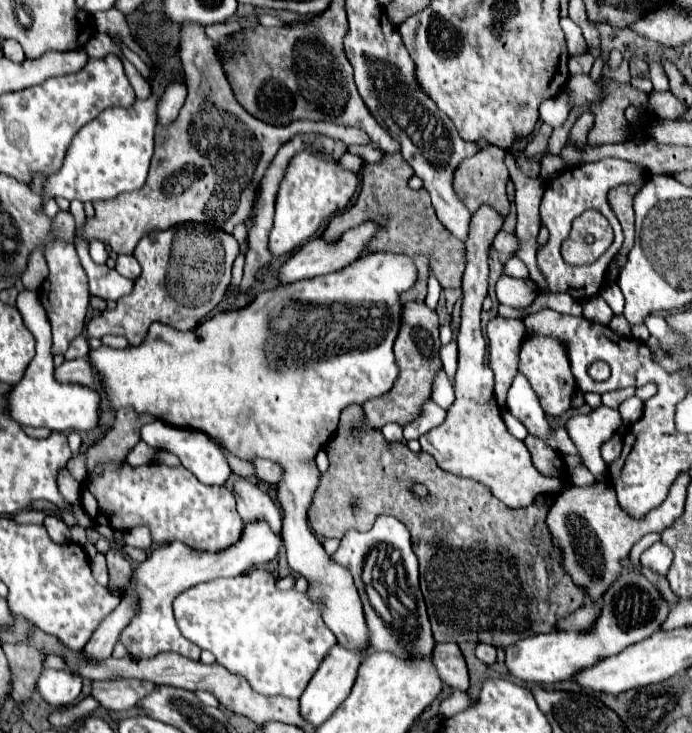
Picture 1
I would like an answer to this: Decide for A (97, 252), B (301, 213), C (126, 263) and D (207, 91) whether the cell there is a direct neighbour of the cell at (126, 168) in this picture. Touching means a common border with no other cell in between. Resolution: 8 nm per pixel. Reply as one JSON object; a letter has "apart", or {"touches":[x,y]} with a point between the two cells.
{"A":"apart","B":"apart","C":"apart","D":{"touches":[146,176]}}

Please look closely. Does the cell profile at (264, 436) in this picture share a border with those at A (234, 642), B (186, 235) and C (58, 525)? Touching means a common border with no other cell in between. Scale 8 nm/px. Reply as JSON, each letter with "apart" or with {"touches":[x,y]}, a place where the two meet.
{"A":{"touches":[321,616]},"B":{"touches":[172,327]},"C":"apart"}

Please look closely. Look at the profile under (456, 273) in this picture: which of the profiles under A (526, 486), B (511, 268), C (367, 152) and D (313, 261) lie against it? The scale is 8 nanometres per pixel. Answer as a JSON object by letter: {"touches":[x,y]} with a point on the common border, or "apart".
{"A":{"touches":[465,263]},"B":"apart","C":{"touches":[376,162]},"D":{"touches":[352,228]}}

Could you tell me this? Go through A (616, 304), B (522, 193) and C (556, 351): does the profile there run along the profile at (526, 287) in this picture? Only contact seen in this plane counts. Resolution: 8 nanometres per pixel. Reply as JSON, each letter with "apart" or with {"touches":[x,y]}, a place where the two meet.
{"A":"apart","B":{"touches":[534,282]},"C":"apart"}

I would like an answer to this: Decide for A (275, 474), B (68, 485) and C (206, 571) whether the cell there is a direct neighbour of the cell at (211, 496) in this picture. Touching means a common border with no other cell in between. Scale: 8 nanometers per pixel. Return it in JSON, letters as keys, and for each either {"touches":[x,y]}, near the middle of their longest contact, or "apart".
{"A":"apart","B":{"touches":[80,493]},"C":{"touches":[202,551]}}

